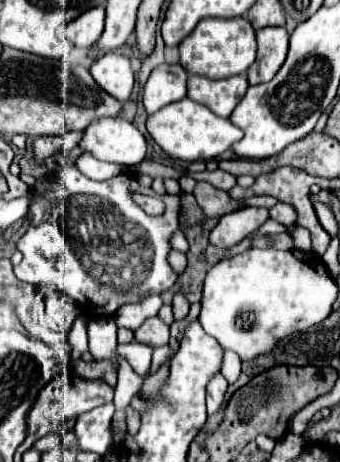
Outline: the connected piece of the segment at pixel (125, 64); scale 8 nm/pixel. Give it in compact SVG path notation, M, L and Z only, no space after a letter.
M105 53L103 57L99 57L93 67L89 69L95 83L99 87L103 87L103 91L107 91L111 97L119 99L119 101L127 101L131 97L133 91L133 69L131 69L131 61L129 57L121 55L121 53Z

